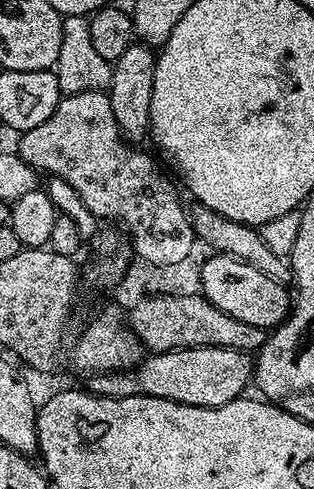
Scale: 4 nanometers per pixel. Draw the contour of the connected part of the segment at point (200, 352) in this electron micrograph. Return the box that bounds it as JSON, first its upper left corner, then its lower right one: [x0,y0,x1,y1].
[86,346,254,408]

